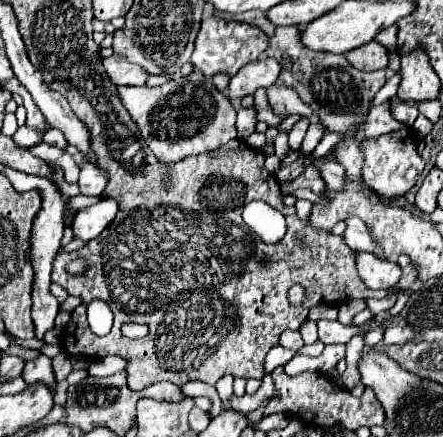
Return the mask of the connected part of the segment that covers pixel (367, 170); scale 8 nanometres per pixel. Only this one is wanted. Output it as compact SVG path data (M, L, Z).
M391 131L387 135L381 135L377 139L365 139L361 143L365 165L363 165L363 181L367 189L371 189L381 199L395 199L403 197L419 179L423 173L425 161L415 149L415 141L405 131Z

